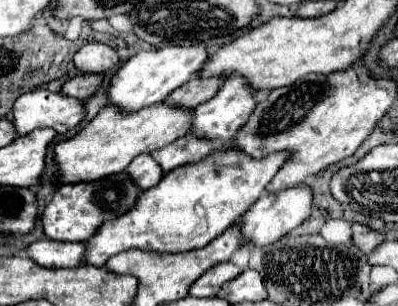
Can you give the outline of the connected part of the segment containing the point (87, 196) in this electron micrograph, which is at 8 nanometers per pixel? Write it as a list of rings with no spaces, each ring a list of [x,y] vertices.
[[[119,172],[101,180],[91,182],[73,182],[57,188],[55,196],[43,210],[43,230],[51,240],[61,242],[85,242],[101,228],[101,224],[115,220],[127,214],[139,200],[143,190],[135,184],[135,180],[127,172]]]

